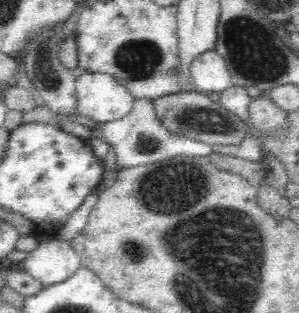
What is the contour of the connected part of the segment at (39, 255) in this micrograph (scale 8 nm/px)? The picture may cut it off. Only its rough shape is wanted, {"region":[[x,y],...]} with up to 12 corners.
{"region":[[47,238],[21,265],[47,286],[81,267],[70,241]]}

